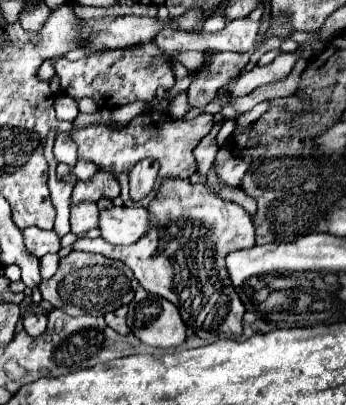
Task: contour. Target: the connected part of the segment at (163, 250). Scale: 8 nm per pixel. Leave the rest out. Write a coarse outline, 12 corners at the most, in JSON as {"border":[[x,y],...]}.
{"border":[[166,179],[136,243],[76,239],[126,263],[200,339],[242,333],[224,259],[252,217]]}

